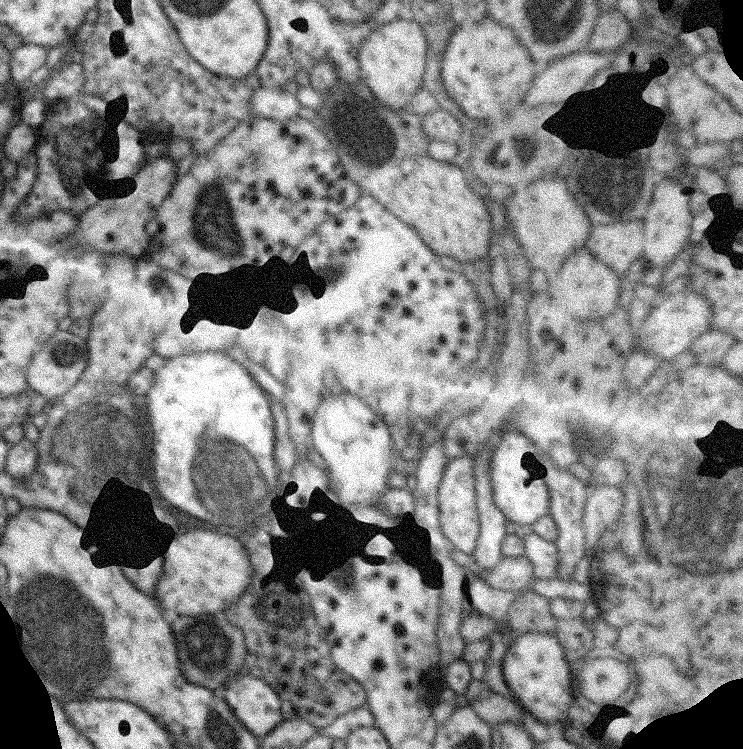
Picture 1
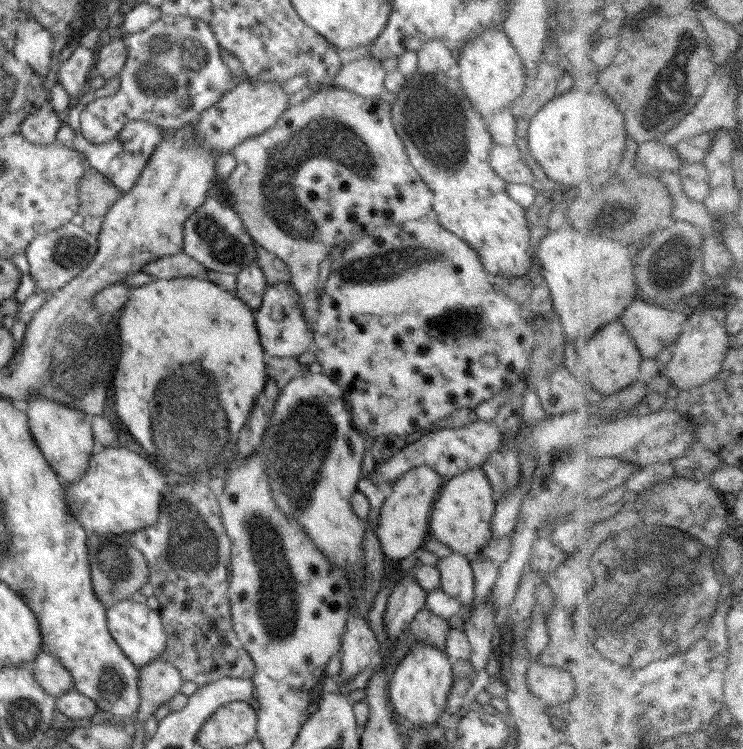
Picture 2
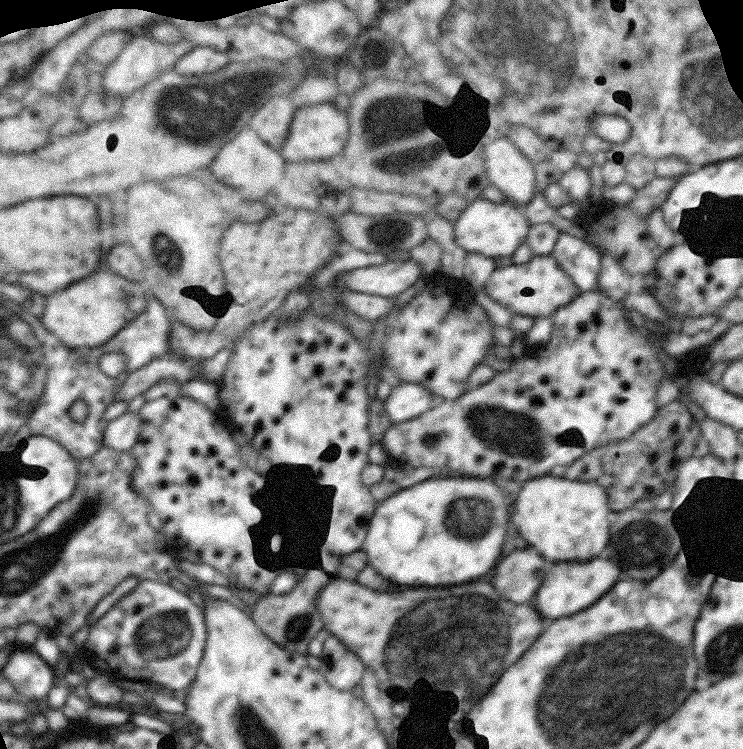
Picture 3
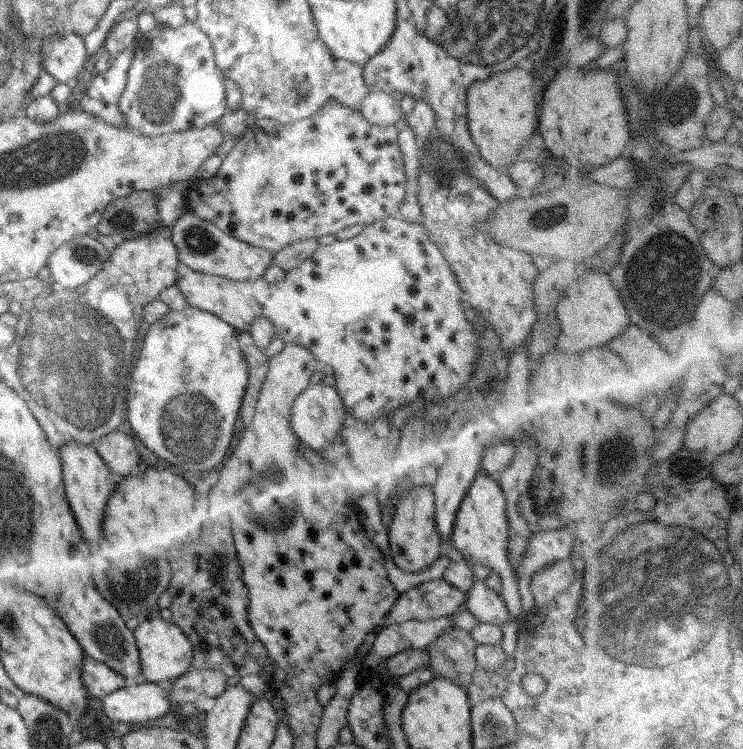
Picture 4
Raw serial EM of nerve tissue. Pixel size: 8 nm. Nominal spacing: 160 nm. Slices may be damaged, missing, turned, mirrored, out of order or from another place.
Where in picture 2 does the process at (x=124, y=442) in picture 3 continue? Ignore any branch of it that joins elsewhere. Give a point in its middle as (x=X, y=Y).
(x=365, y=77)

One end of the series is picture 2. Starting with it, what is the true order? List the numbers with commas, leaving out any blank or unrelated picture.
2, 1, 4, 3

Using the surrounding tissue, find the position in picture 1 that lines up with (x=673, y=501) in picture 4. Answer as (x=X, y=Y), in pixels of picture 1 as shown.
(x=681, y=401)

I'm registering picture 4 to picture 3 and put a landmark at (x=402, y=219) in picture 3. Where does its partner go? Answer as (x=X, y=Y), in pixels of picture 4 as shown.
(x=520, y=445)

